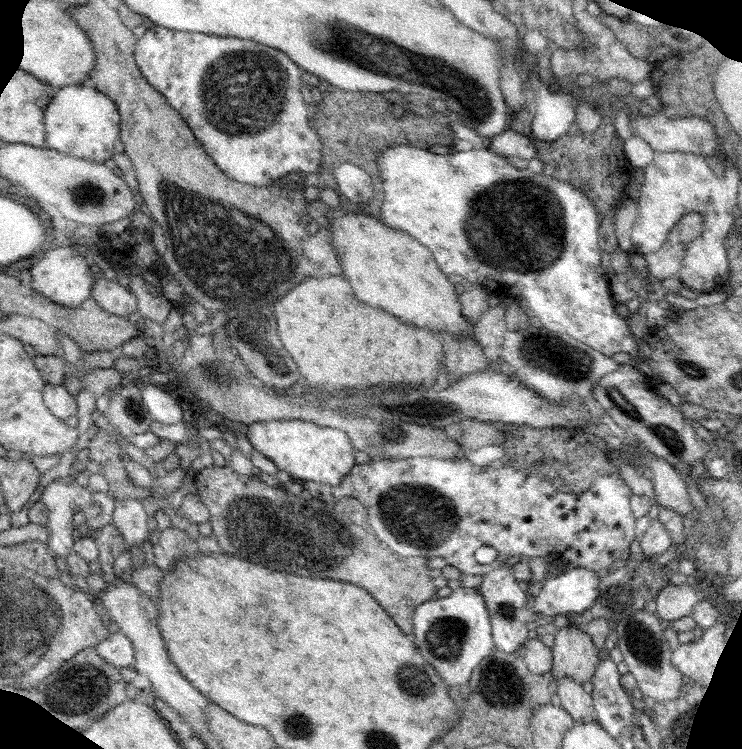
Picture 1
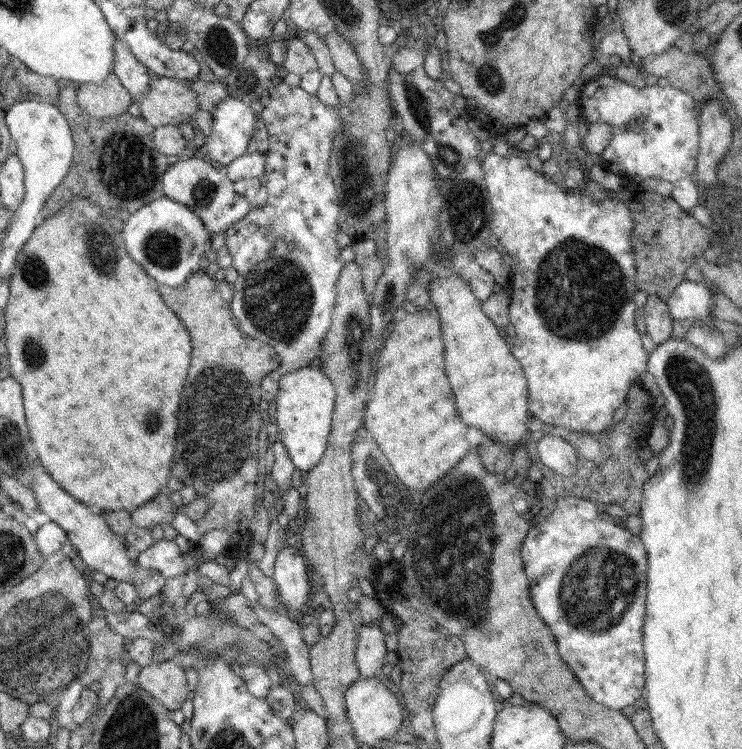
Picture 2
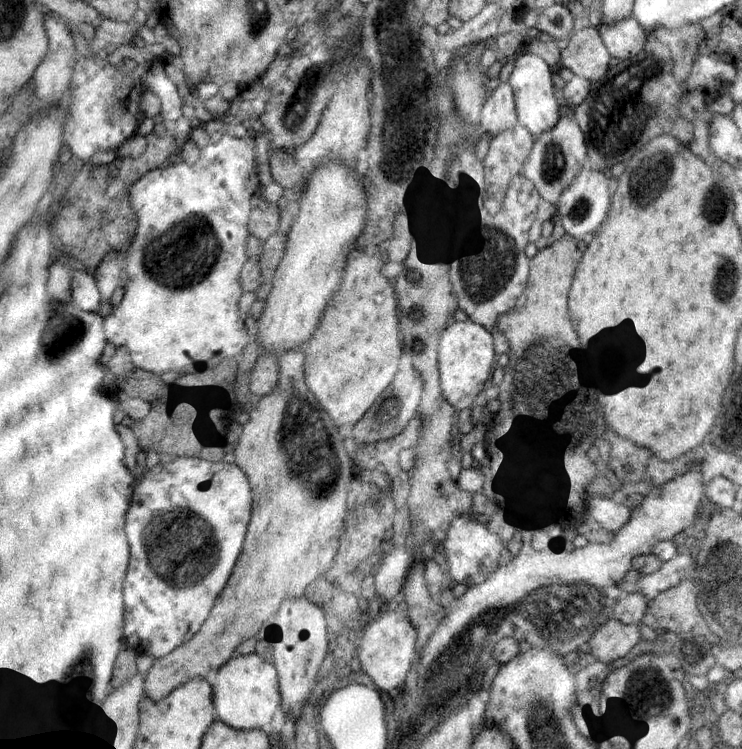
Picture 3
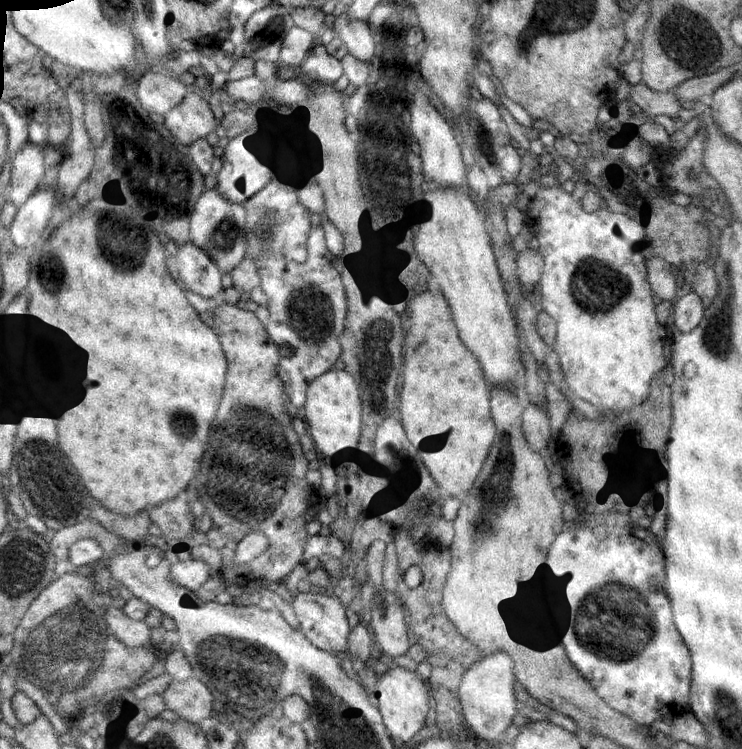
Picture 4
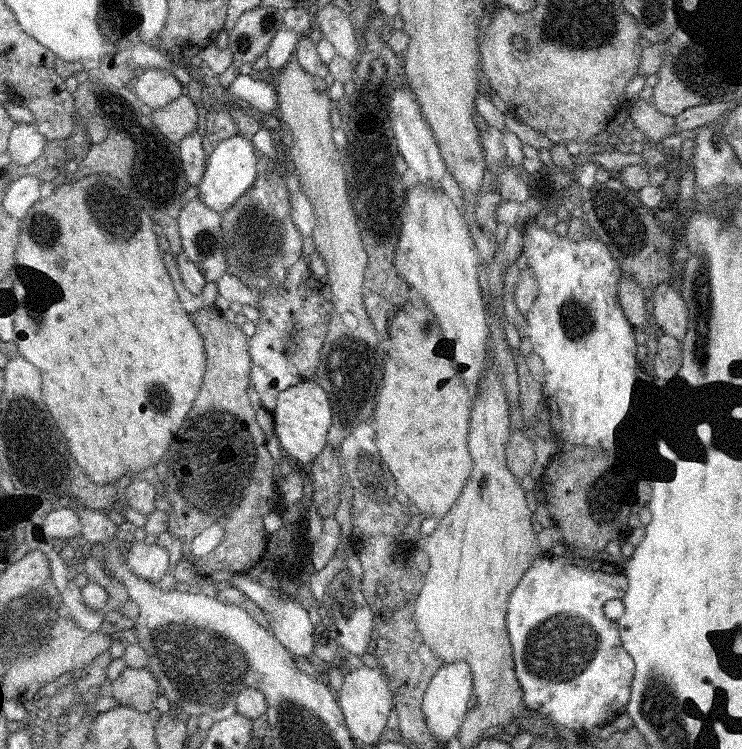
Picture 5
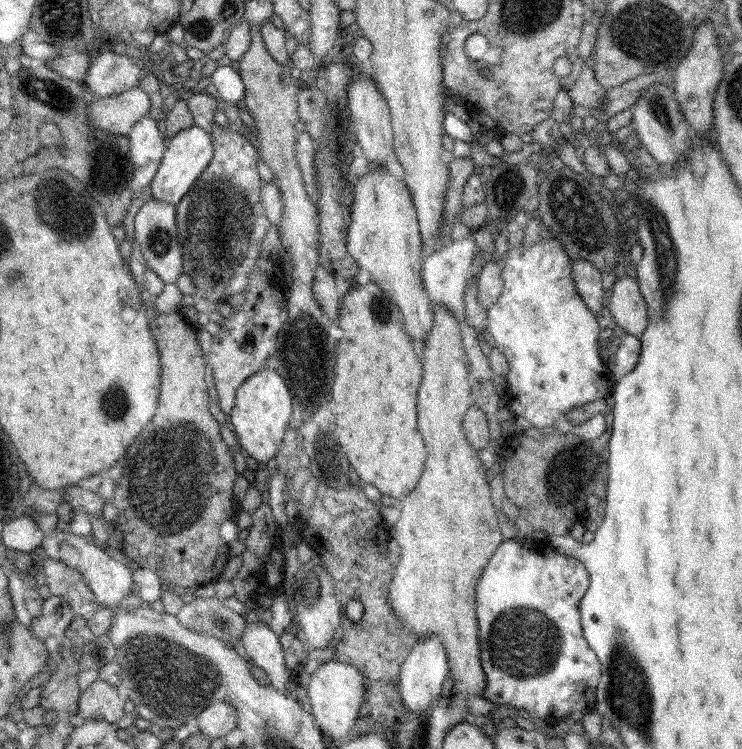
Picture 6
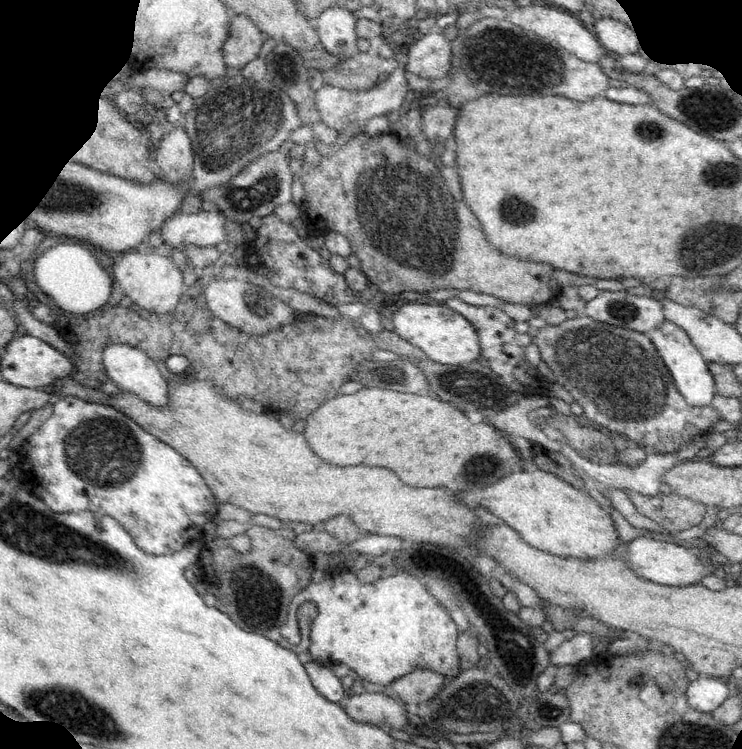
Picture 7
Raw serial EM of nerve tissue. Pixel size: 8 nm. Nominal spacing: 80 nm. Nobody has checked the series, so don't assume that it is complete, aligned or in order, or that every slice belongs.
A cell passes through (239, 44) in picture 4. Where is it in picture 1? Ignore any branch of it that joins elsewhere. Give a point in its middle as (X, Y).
(706, 661)

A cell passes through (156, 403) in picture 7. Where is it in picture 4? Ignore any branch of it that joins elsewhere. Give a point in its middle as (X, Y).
(487, 700)

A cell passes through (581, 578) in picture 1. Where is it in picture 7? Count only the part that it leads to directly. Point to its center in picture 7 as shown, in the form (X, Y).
(689, 371)

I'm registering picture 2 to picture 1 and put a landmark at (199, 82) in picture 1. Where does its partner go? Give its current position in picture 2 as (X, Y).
(597, 632)

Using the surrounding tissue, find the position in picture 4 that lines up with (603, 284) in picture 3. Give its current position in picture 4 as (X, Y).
(180, 352)

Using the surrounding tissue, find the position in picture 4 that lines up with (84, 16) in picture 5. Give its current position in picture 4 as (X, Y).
(82, 14)

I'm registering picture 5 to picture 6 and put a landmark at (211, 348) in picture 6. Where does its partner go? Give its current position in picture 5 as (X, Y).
(254, 354)

